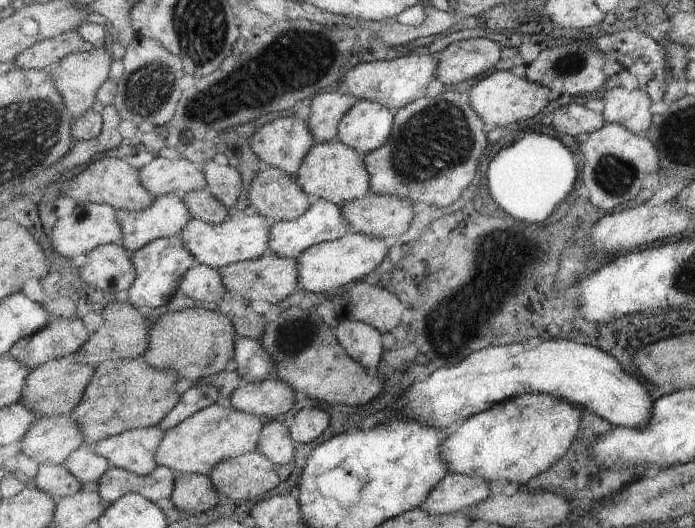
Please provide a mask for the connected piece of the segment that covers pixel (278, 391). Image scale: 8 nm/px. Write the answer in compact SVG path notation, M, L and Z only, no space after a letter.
M269 377L263 382L244 383L231 395L231 406L237 410L273 420L295 406L296 390L281 378Z

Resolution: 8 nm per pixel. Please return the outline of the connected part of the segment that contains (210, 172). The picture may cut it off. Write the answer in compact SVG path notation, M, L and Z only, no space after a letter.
M211 160L200 164L200 167L208 182L205 190L232 210L243 186L240 170L231 164L221 166Z

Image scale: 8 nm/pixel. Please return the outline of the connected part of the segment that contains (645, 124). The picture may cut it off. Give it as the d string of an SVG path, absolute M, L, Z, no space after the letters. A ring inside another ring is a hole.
M611 88L603 94L603 109L599 110L603 123L623 126L632 134L651 129L652 115L648 108L652 104L641 89L626 90Z

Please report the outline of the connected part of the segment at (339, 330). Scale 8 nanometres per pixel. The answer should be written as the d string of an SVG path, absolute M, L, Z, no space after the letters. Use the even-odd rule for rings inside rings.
M343 318L334 331L347 354L365 368L375 370L381 364L384 344L380 330L363 321Z

